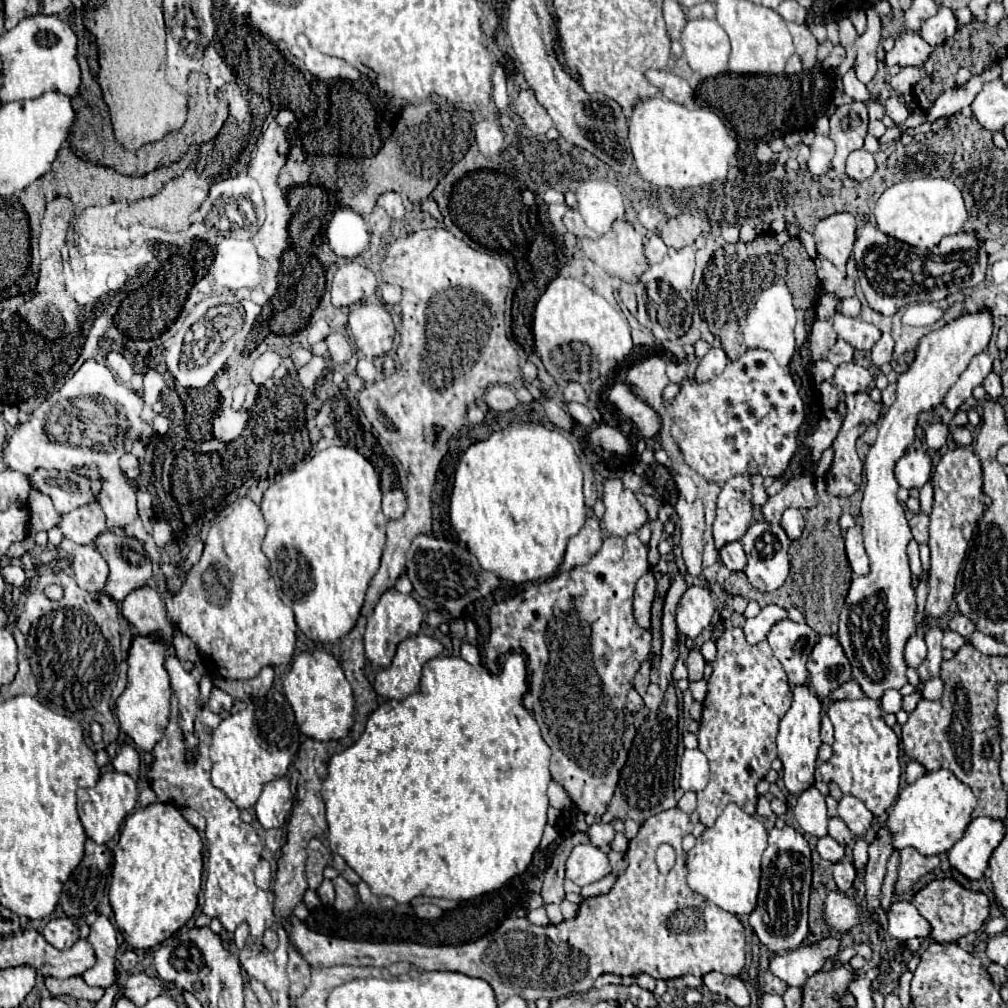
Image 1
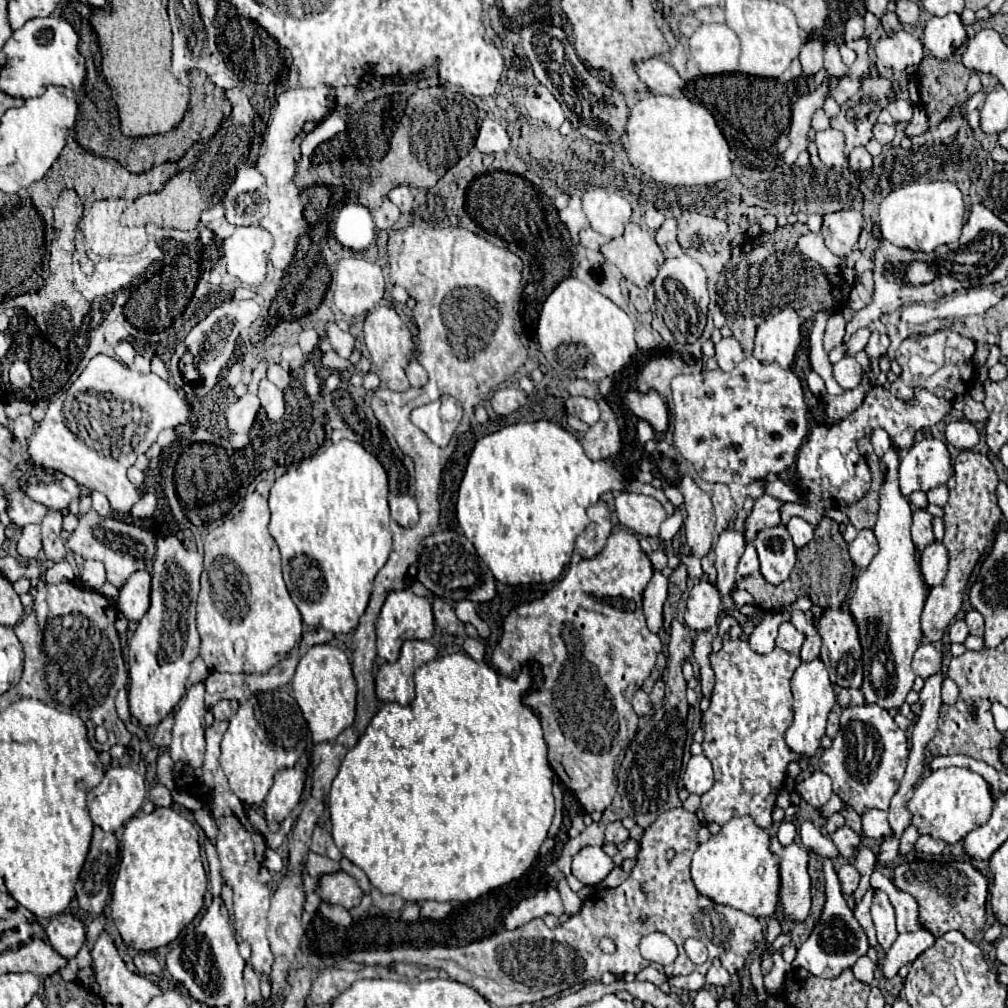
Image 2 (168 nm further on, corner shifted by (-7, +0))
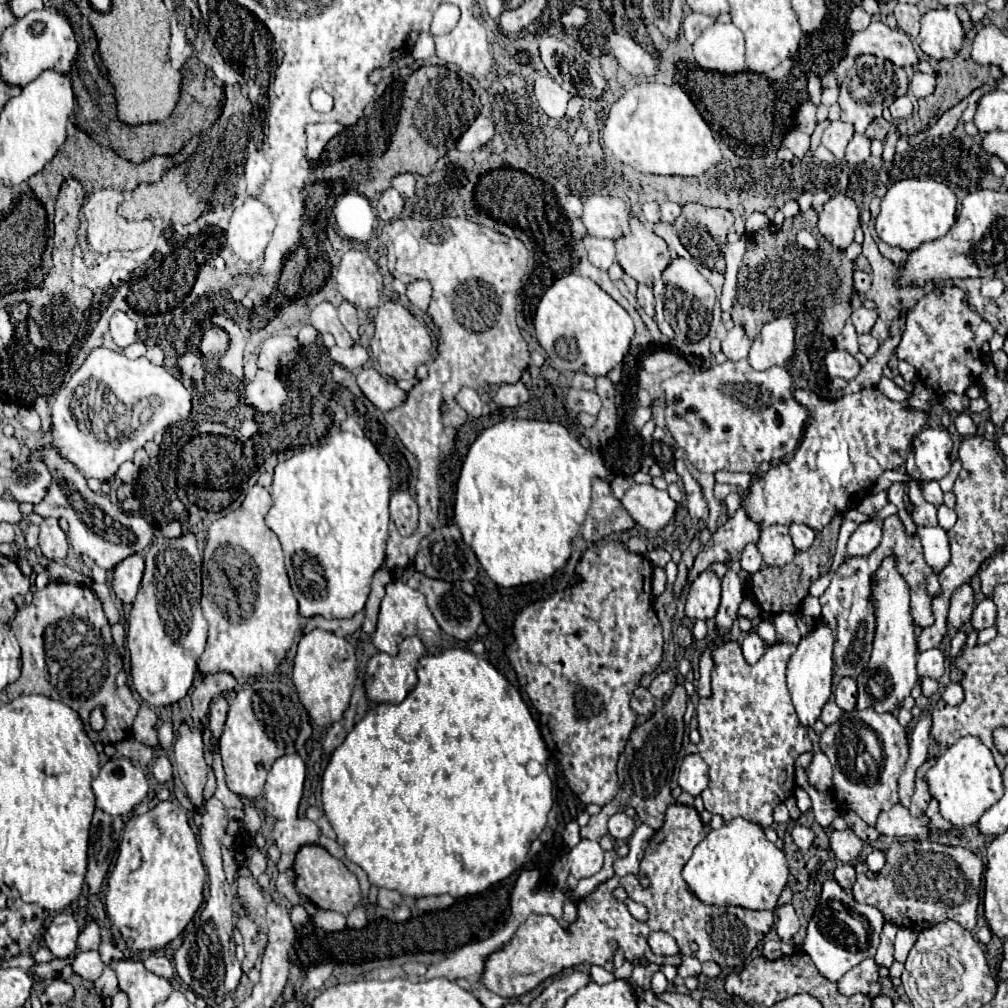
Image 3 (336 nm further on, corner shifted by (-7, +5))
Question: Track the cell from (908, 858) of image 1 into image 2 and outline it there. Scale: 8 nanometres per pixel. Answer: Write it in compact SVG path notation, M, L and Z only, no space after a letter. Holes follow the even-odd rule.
M919 837L915 843L915 851L919 855L941 855L943 849L945 849L943 841L935 841L931 837Z

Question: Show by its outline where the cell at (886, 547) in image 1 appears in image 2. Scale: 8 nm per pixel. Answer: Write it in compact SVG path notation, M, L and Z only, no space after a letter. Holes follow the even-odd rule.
M891 445L881 457L885 467L883 485L879 491L879 513L873 527L879 541L879 553L871 565L857 573L855 589L849 597L849 611L859 629L863 647L863 685L861 691L867 703L883 705L883 709L899 709L905 703L907 693L913 689L915 673L911 671L911 659L919 643L923 641L921 613L929 589L921 579L921 569L915 559L915 545L911 541L911 505L901 495L897 483L899 453Z

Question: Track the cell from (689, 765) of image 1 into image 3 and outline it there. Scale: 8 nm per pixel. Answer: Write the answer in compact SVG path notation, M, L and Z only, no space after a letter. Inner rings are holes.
M689 754L683 758L681 770L679 770L679 786L689 792L691 796L697 796L707 788L707 764L699 754Z

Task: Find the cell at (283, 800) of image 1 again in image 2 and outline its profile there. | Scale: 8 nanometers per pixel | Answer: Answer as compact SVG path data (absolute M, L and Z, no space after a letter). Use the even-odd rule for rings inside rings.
M283 769L275 775L275 783L264 800L264 816L273 815L277 823L297 807L305 788L305 773L299 769Z

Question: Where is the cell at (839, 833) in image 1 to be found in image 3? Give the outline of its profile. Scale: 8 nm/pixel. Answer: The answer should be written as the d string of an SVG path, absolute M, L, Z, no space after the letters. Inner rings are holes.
M825 830L829 836L829 850L835 854L837 860L841 860L843 864L853 864L857 862L861 850L863 850L863 842L853 834L853 830Z

